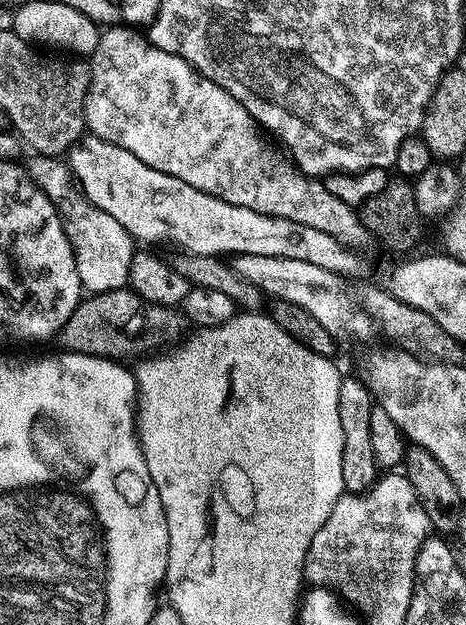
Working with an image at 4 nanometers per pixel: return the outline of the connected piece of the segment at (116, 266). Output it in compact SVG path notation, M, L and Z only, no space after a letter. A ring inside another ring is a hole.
M31 156L30 162L25 162L24 168L29 173L31 179L36 182L44 191L44 195L48 195L48 199L58 209L58 216L62 219L62 226L70 240L70 246L74 249L74 258L76 259L76 271L80 275L80 283L83 290L87 294L107 293L113 289L127 288L130 280L130 267L132 265L132 255L136 251L136 241L131 237L130 233L120 225L106 211L100 207L94 206L87 199L77 181L74 180L70 166L65 160L59 159L57 156Z

